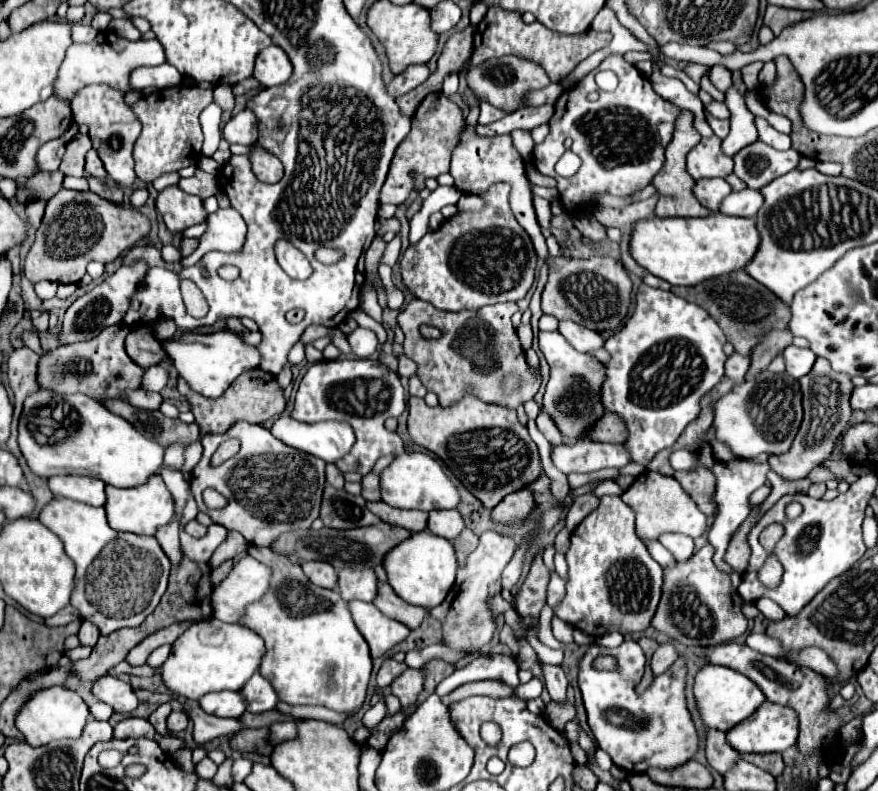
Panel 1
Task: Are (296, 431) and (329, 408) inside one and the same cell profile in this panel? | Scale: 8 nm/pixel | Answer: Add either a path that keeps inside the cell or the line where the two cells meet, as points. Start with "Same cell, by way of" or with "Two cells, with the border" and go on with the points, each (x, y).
Two cells, with the border (291, 416), (303, 423), (321, 421), (347, 422), (347, 425), (353, 428), (356, 443), (350, 450), (349, 455), (335, 465)

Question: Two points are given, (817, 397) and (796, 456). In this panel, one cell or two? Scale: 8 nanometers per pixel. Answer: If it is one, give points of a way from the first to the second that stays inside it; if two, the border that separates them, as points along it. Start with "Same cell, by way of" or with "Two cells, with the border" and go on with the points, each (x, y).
Same cell, by way of (796, 453)

